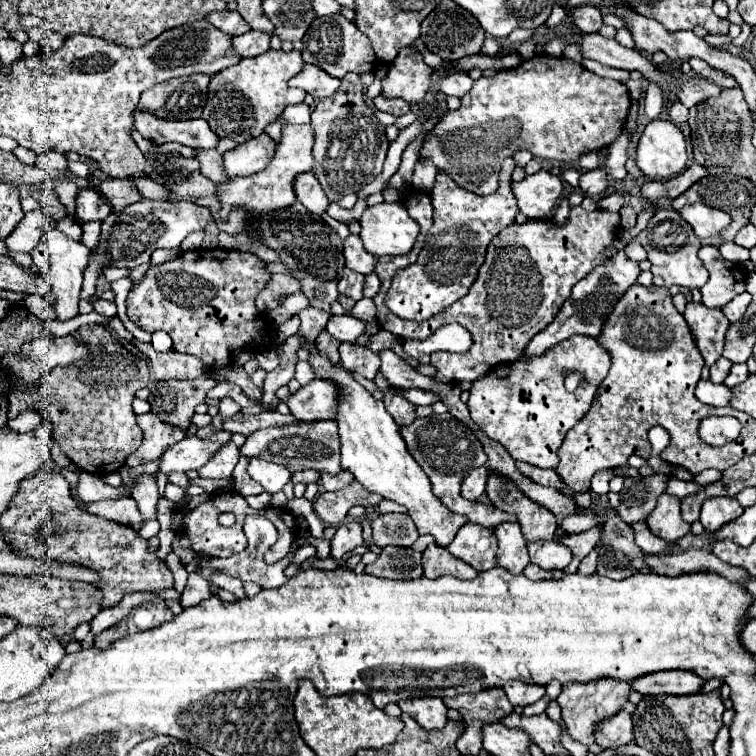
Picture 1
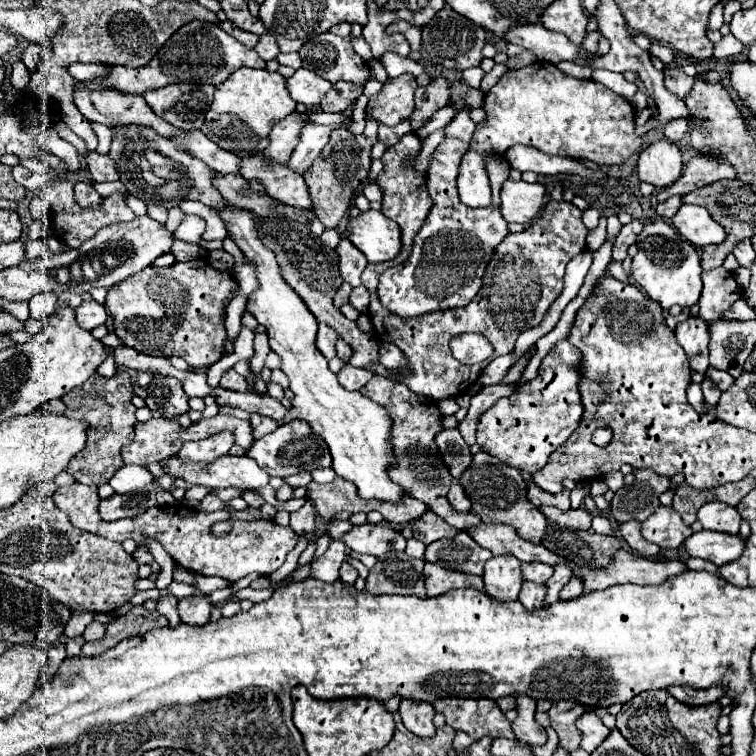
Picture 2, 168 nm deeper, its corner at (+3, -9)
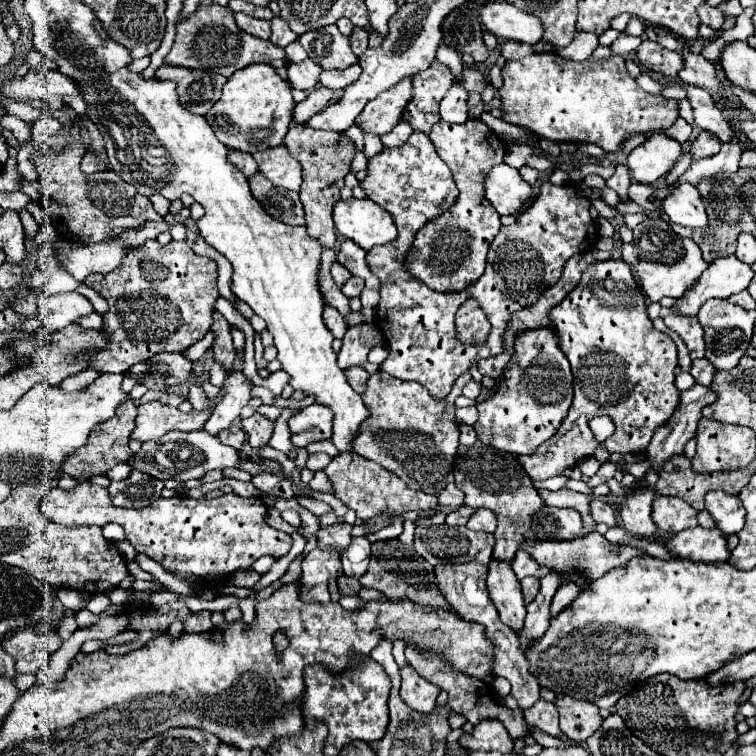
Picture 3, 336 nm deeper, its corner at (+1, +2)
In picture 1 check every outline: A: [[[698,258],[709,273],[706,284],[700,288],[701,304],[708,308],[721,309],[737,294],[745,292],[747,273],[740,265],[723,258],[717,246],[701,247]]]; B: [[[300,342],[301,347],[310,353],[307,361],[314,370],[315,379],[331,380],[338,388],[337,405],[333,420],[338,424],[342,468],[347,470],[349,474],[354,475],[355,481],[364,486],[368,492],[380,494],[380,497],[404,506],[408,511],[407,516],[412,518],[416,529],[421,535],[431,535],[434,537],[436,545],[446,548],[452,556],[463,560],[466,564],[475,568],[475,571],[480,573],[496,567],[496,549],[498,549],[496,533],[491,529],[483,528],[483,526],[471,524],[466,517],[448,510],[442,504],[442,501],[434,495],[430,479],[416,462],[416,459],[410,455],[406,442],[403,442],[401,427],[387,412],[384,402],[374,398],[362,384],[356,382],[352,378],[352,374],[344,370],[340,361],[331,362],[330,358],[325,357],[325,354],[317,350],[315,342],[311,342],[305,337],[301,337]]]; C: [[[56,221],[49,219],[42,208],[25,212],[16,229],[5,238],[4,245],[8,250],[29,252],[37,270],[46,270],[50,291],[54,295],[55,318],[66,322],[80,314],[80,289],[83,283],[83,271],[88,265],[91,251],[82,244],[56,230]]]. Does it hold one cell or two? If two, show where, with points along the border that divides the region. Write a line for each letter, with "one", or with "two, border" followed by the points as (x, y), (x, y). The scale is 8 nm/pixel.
A: one
B: two, border (468, 522), (455, 534), (446, 548)
C: two, border (55, 230), (45, 232), (35, 243), (31, 253)

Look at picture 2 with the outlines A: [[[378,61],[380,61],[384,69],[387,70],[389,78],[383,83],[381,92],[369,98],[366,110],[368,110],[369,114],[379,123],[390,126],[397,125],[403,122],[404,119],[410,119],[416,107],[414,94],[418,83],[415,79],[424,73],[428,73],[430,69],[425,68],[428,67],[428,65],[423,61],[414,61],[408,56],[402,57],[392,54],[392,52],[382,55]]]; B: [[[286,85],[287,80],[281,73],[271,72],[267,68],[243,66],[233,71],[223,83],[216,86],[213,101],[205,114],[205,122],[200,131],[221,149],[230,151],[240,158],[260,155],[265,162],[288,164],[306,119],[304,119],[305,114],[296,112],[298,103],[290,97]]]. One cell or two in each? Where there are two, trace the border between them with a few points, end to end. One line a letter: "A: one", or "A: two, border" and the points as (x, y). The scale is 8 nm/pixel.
A: two, border (416, 77), (407, 71), (389, 78)
B: two, border (296, 112), (278, 120), (270, 128), (267, 135), (268, 145), (260, 154)

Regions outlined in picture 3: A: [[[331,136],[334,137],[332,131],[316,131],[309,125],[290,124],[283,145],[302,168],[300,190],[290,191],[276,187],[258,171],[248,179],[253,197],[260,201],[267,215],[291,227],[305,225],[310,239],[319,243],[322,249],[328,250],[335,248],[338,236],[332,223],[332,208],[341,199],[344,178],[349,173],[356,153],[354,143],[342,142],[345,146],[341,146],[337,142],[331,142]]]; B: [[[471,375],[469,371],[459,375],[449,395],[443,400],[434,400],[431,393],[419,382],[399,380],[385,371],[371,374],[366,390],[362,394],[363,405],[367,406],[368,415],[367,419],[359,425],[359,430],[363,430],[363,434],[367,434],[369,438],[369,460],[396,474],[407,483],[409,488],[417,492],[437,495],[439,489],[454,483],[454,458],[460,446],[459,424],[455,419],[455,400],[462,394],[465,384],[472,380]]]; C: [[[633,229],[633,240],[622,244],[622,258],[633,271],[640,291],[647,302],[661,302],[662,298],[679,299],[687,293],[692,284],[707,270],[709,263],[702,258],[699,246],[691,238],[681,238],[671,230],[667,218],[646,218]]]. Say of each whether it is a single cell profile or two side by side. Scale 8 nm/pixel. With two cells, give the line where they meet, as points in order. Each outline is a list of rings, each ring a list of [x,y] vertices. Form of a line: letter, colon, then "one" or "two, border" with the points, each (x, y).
A: two, border (298, 191), (298, 197), (304, 212), (304, 224)
B: one
C: one

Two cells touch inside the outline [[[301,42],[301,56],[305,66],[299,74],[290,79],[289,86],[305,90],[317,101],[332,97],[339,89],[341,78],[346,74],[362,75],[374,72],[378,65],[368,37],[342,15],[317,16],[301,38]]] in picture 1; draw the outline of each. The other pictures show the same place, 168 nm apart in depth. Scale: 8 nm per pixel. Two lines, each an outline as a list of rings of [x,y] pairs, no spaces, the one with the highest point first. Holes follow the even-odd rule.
[[[342,15],[317,16],[301,38],[301,42],[303,62],[322,68],[336,79],[344,78],[349,73],[362,75],[374,72],[378,65],[368,37]]]
[[[305,63],[299,74],[289,81],[289,86],[301,88],[311,94],[317,101],[332,97],[332,94],[339,89],[341,79],[336,79],[324,72],[322,68],[310,63]]]

